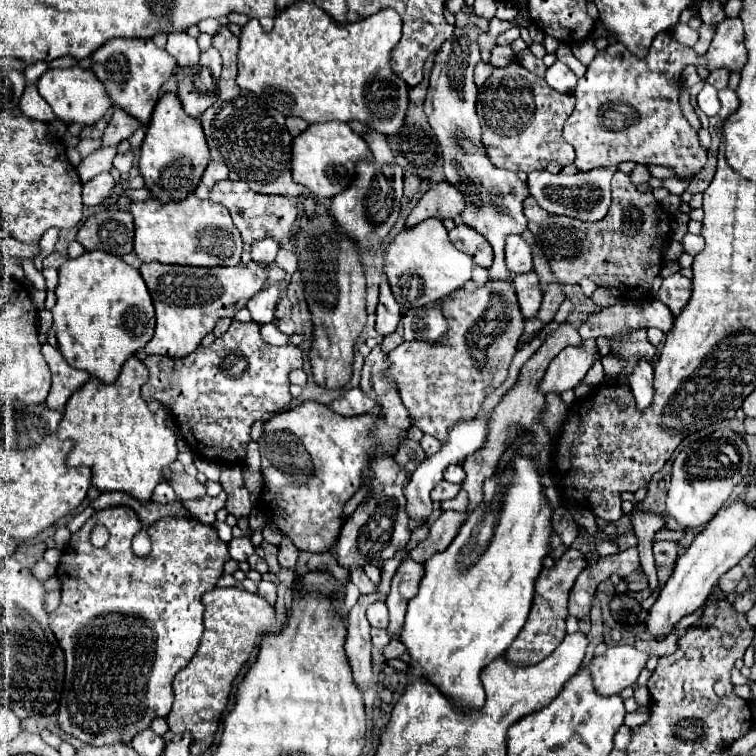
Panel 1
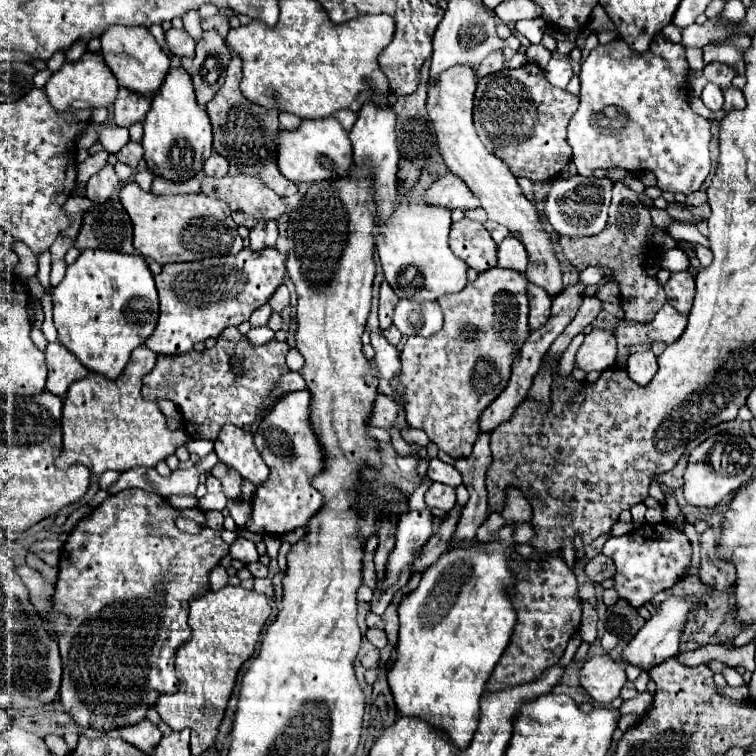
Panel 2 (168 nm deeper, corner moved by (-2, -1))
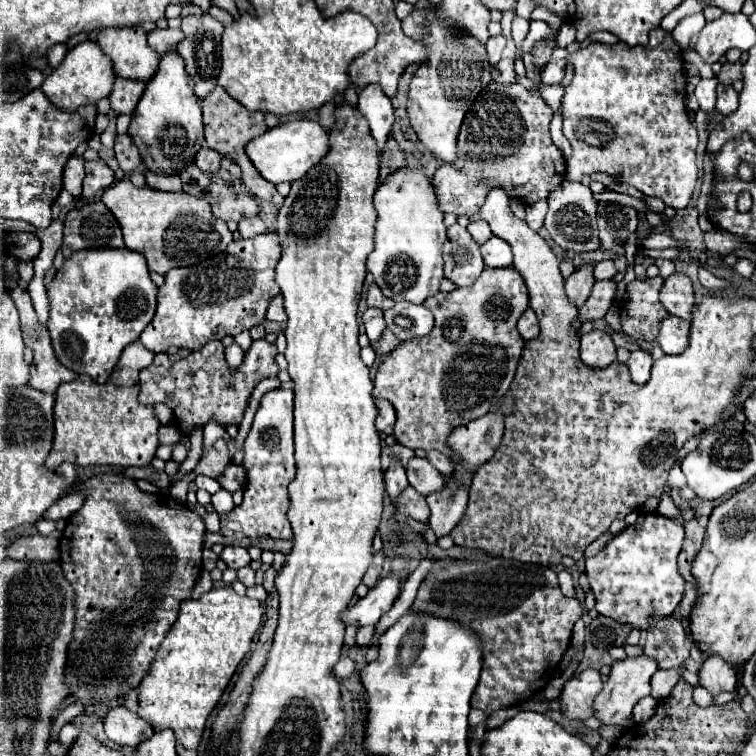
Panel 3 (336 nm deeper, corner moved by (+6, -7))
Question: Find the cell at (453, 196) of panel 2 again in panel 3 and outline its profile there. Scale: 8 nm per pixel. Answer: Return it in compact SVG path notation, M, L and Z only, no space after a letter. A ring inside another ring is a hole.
M495 80L485 86L461 124L457 164L441 164L433 176L439 210L473 216L491 186L505 188L509 196L523 198L525 204L547 198L565 180L565 158L549 136L551 118L553 110L541 98L539 86L527 90L517 82L499 84Z

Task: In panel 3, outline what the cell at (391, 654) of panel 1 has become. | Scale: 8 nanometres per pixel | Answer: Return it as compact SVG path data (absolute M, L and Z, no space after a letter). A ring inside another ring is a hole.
M343 656L337 664L335 664L335 676L337 678L349 678L355 672L355 662L347 656Z

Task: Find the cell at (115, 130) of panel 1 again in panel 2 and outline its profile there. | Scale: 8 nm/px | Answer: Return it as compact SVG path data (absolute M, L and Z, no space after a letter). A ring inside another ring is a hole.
M119 88L117 100L115 100L115 124L117 126L131 126L135 122L141 122L143 116L149 112L151 98L141 96L137 92L129 92L127 88Z

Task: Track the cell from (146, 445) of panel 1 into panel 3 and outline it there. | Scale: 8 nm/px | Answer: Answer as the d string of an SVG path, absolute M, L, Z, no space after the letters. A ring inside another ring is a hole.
M135 340L131 342L113 374L105 384L93 382L89 376L61 384L55 392L55 440L53 450L45 460L47 468L57 468L63 462L75 466L149 466L159 446L157 428L159 420L153 416L151 406L137 402L139 384L137 374L153 362L153 354Z

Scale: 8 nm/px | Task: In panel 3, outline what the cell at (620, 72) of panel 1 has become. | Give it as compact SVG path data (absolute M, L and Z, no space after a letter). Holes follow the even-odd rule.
M657 28L649 34L647 46L629 48L623 42L615 46L591 42L569 58L575 66L575 76L565 88L565 96L561 100L563 134L573 148L573 154L567 160L567 178L581 182L583 176L603 172L617 178L617 182L635 186L645 196L661 198L667 206L677 210L685 208L691 202L697 184L697 130L687 116L681 48L673 36Z

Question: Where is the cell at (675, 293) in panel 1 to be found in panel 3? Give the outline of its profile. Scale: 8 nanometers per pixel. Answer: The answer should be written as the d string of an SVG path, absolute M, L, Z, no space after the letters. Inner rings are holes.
M681 272L671 274L661 288L661 304L671 316L691 318L695 296L693 296L693 286L689 276Z

